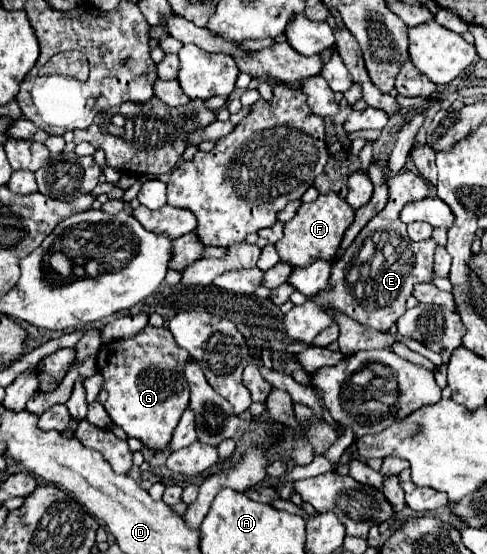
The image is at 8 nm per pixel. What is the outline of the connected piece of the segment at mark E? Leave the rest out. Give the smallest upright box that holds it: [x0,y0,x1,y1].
[284,162,436,344]

